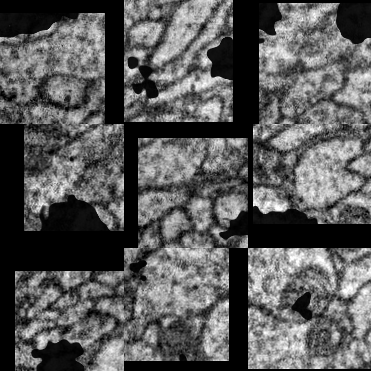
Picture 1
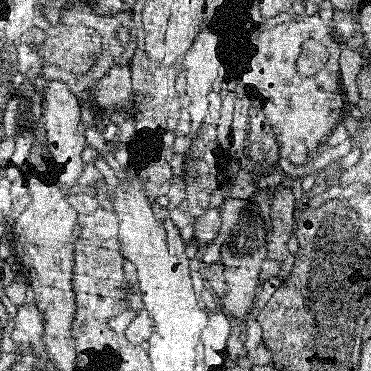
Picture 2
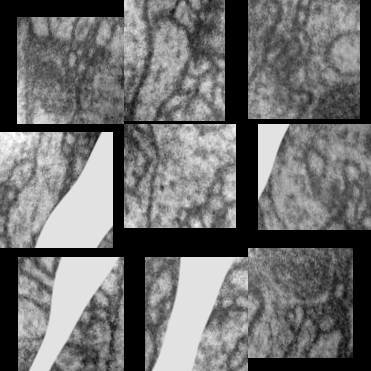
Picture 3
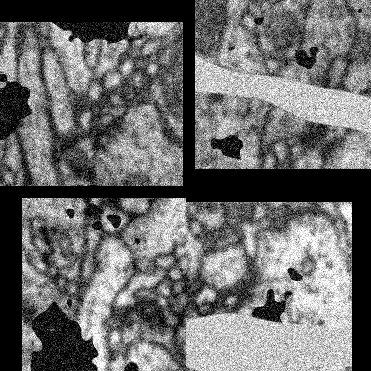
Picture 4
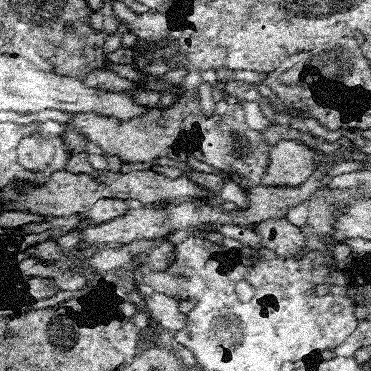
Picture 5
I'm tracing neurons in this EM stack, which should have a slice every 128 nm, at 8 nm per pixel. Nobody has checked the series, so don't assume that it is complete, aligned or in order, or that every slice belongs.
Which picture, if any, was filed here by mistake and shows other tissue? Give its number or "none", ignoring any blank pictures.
1

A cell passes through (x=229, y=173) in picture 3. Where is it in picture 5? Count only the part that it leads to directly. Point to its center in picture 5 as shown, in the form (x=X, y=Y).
(x=290, y=164)

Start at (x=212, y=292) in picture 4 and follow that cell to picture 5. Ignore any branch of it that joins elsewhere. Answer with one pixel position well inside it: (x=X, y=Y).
(x=230, y=193)

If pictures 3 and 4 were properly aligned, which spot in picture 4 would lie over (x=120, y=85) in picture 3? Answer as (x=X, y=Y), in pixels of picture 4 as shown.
(x=136, y=149)

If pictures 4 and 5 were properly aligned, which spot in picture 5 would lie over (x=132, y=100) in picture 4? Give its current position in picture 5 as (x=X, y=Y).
(x=148, y=323)

